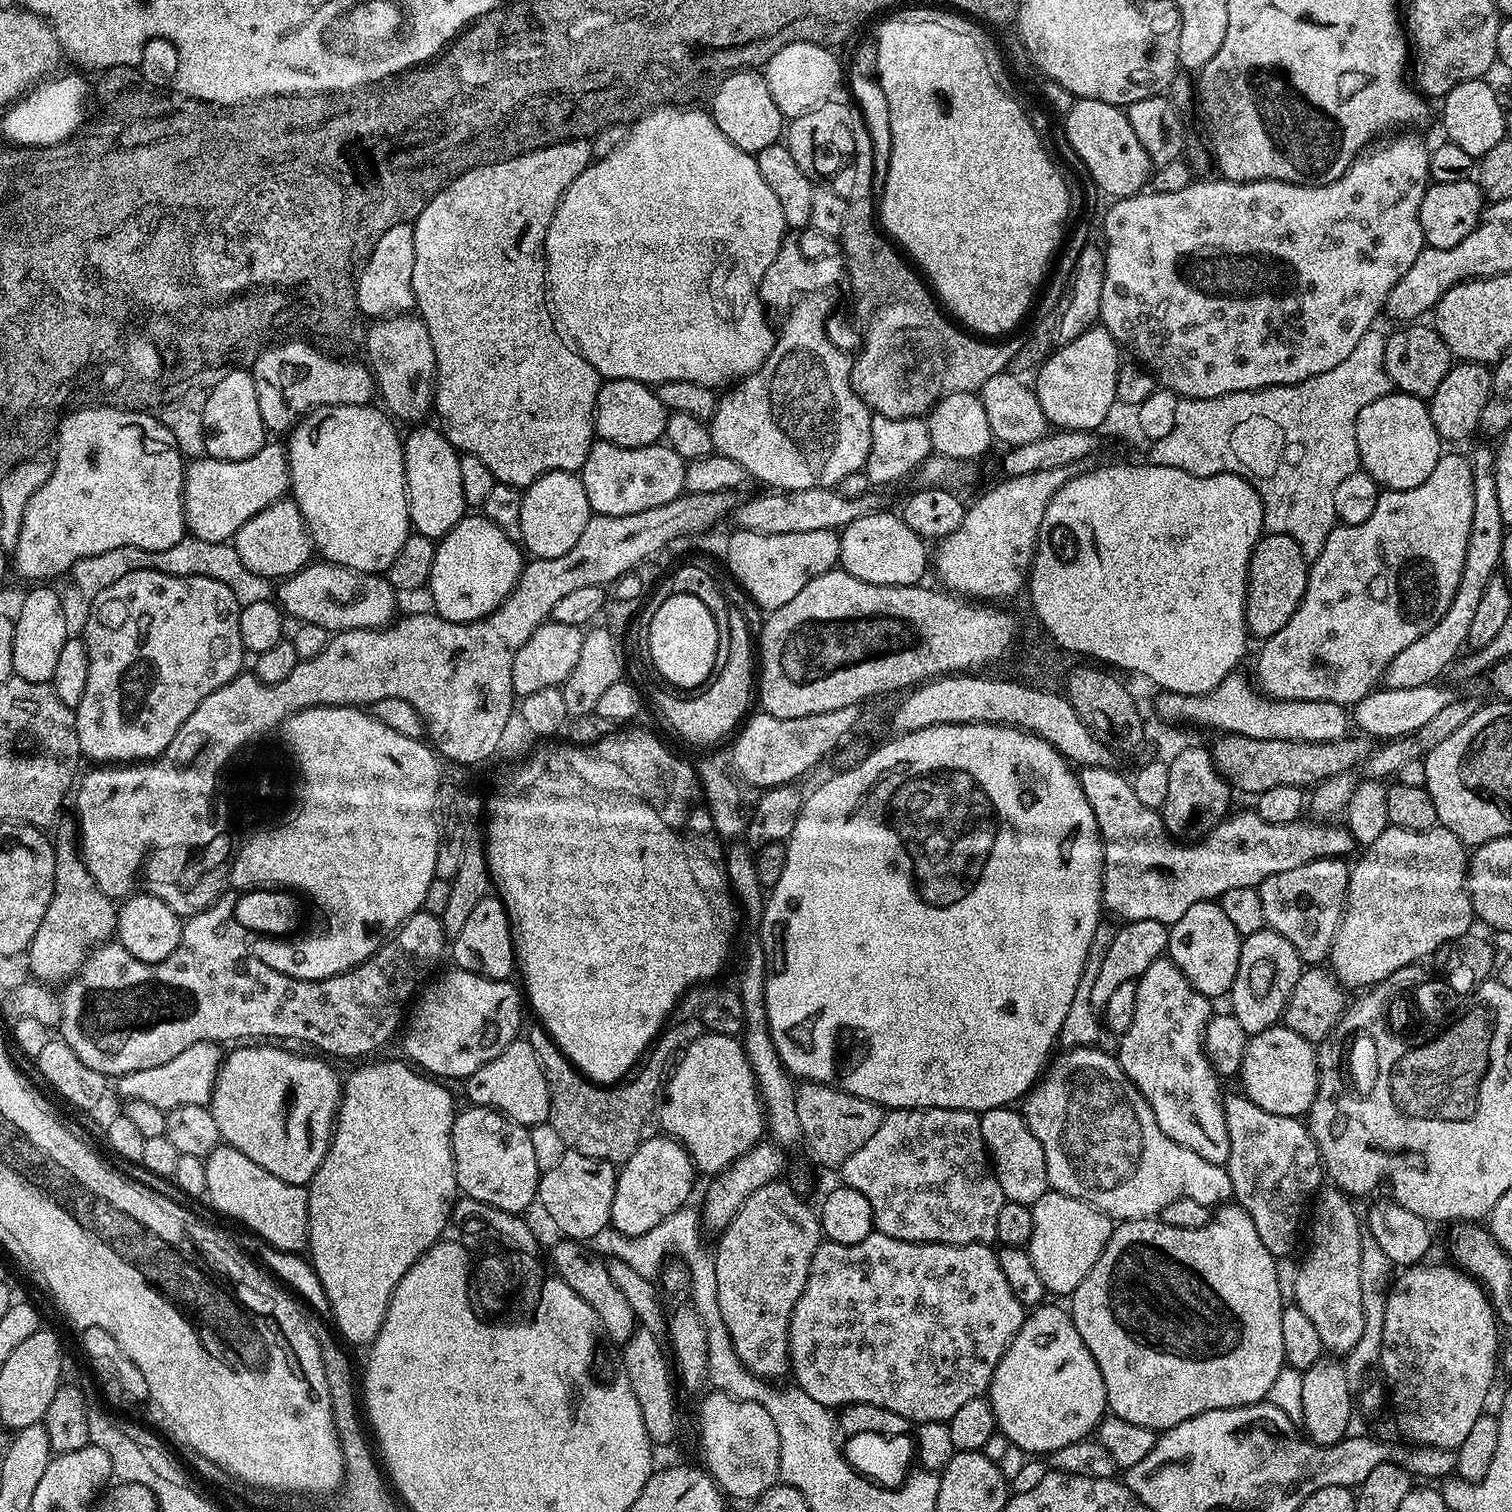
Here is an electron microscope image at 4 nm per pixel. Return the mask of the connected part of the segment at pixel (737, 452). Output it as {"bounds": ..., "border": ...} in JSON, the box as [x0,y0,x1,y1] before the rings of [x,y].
{"bounds":[710,303,873,490],"border":[[[797,303],[783,317],[784,325],[778,328],[766,362],[716,401],[716,413],[710,421],[713,449],[719,455],[734,458],[753,481],[761,480],[772,490],[835,489],[846,474],[861,471],[868,461],[873,413],[851,388],[853,357],[827,336],[825,319],[822,309]]]}

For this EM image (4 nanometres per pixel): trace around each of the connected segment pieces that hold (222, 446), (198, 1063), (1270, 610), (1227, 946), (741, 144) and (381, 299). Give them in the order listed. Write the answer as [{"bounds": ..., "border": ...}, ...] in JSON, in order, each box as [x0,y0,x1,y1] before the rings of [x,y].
[{"bounds":[204,370,266,460],"border":[[[229,370],[226,378],[213,388],[207,389],[204,407],[204,427],[208,433],[204,438],[204,450],[215,460],[245,460],[266,443],[266,429],[262,413],[258,410],[258,390],[248,370]]]},{"bounds":[114,1040,221,1110],"border":[[[214,1040],[194,1042],[194,1046],[170,1058],[170,1062],[162,1062],[162,1066],[150,1066],[150,1070],[138,1070],[119,1077],[114,1084],[115,1091],[117,1088],[125,1101],[150,1102],[150,1106],[165,1110],[178,1106],[205,1106],[212,1099],[216,1077],[220,1074],[220,1048],[221,1045]]]},{"bounds":[1244,532,1309,638],"border":[[[1277,532],[1261,535],[1248,563],[1248,597],[1244,607],[1248,631],[1253,637],[1267,638],[1278,634],[1278,630],[1290,622],[1304,596],[1309,567],[1309,561],[1294,538]]]},{"bounds":[1166,900,1241,998],"border":[[[1199,900],[1182,914],[1182,918],[1178,918],[1178,922],[1170,925],[1166,956],[1178,966],[1178,970],[1182,970],[1194,990],[1209,998],[1227,997],[1238,974],[1241,939],[1238,930],[1234,930],[1234,925],[1226,919],[1219,902]]]},{"bounds":[710,70,786,154],"border":[[[745,70],[727,76],[711,100],[710,115],[718,130],[722,130],[722,134],[726,134],[726,138],[730,138],[730,142],[734,142],[734,146],[744,152],[755,154],[766,150],[766,146],[777,143],[785,131],[786,118],[780,113],[778,106],[774,106],[774,98],[770,98],[770,86],[766,86],[759,71]]]},{"bounds":[356,223,416,318],"border":[[[411,223],[390,226],[390,230],[386,230],[386,234],[378,238],[378,246],[374,246],[374,254],[370,254],[370,262],[366,262],[366,270],[362,270],[360,275],[356,291],[357,309],[365,317],[372,316],[371,318],[411,313],[416,306],[412,289],[413,278],[414,227]]]}]

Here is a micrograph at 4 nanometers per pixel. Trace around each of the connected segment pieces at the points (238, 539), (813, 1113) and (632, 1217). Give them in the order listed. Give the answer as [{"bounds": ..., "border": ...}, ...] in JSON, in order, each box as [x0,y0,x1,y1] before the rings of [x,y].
[{"bounds":[234,498,314,578],"border":[[[291,498],[274,502],[266,506],[266,510],[254,514],[254,518],[250,518],[250,522],[236,532],[234,547],[238,558],[242,558],[242,566],[255,576],[265,578],[292,576],[305,568],[314,556],[312,536],[295,500]]]},{"bounds":[796,1082,885,1170],"border":[[[804,1082],[796,1089],[796,1109],[798,1122],[802,1122],[803,1143],[812,1147],[812,1156],[820,1164],[832,1170],[854,1154],[870,1138],[874,1138],[874,1130],[884,1121],[885,1109],[879,1104],[852,1096],[849,1092],[842,1092],[833,1088],[831,1084],[813,1084]]]},{"bounds":[611,1134,698,1236],"border":[[[657,1134],[650,1137],[630,1158],[619,1165],[616,1174],[616,1189],[614,1190],[614,1202],[612,1203],[612,1222],[611,1227],[617,1228],[615,1231],[621,1236],[641,1236],[646,1234],[646,1230],[654,1230],[658,1222],[670,1218],[680,1208],[689,1203],[688,1195],[692,1192],[692,1187],[696,1184],[698,1173],[692,1165],[688,1151],[679,1140],[673,1140],[667,1134]]]}]

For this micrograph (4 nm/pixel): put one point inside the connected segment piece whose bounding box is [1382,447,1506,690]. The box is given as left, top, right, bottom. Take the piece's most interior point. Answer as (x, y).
(1426, 658)

